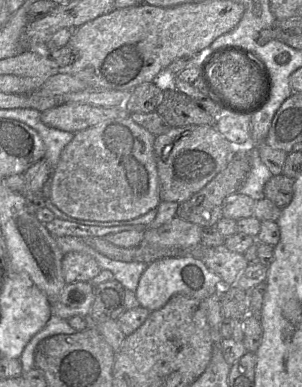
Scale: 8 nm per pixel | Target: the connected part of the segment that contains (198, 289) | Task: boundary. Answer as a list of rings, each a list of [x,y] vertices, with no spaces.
[[[193,256],[167,257],[158,259],[147,266],[140,277],[135,295],[140,306],[152,312],[164,307],[176,295],[183,294],[204,300],[219,293],[224,287],[221,277],[210,270],[202,260]]]

